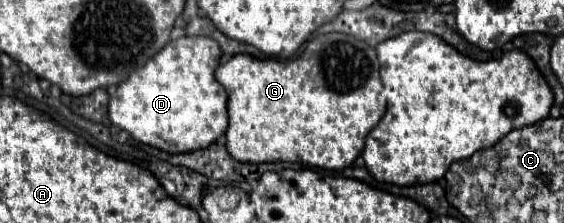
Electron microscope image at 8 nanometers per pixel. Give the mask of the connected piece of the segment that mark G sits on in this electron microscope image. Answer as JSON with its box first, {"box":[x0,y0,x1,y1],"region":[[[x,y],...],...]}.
{"box":[215,34,387,170],"region":[[[319,34],[313,40],[309,40],[309,44],[301,52],[301,56],[291,58],[291,60],[257,60],[257,58],[251,58],[245,54],[237,54],[229,62],[221,64],[215,70],[215,78],[227,90],[227,96],[229,96],[229,102],[227,102],[229,126],[225,132],[225,148],[227,148],[227,152],[231,152],[231,156],[235,156],[235,160],[251,162],[251,164],[285,160],[285,162],[301,162],[305,166],[317,166],[317,168],[325,168],[325,170],[343,170],[343,168],[351,166],[355,162],[355,158],[361,154],[365,136],[377,126],[377,122],[385,114],[385,104],[387,104],[385,94],[383,94],[383,84],[379,78],[379,60],[377,60],[375,50],[349,34]]]}

